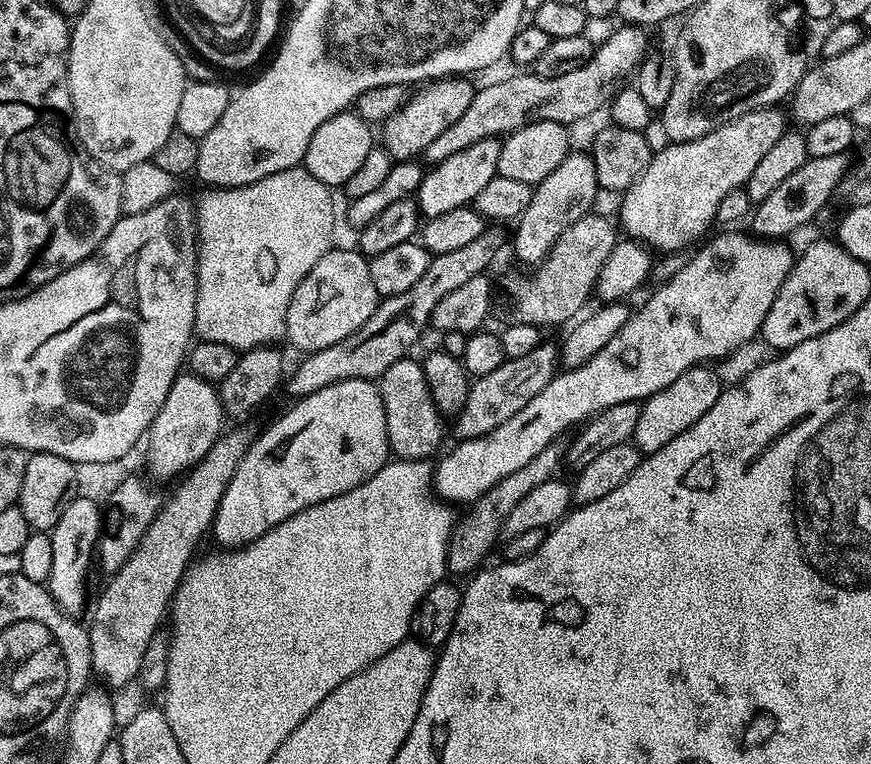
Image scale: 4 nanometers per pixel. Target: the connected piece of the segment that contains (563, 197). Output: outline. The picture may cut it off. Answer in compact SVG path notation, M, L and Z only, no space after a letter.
M569 151L566 158L562 158L562 162L553 172L546 174L546 178L542 178L542 182L534 185L532 197L530 198L530 206L526 206L526 210L520 215L520 219L515 221L514 228L516 233L510 236L510 244L512 240L512 252L524 264L532 264L531 266L539 266L552 251L554 242L558 242L558 238L562 238L562 234L570 226L574 226L574 222L578 222L578 218L589 215L592 212L592 203L594 202L594 194L598 190L596 175L594 174L594 162L591 155L587 151L576 152Z

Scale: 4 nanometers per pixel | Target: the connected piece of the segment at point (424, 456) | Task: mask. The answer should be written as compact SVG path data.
M412 359L394 362L394 366L390 366L390 370L380 376L378 387L382 406L386 410L386 430L391 455L401 460L428 460L441 451L440 443L444 440L446 420L436 411L436 404L426 386L421 361Z

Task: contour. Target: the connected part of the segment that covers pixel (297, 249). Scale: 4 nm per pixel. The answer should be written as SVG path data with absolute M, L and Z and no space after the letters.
M302 166L278 170L278 174L270 174L258 182L248 184L244 188L214 188L205 191L205 196L195 201L196 210L196 234L198 237L198 247L196 250L196 327L195 335L200 340L210 342L222 342L225 346L230 346L237 350L247 350L249 348L262 348L275 345L276 340L283 341L286 336L286 310L290 310L290 298L294 290L298 290L298 282L314 270L318 258L326 254L334 247L332 231L336 228L336 208L332 205L333 189L328 185L318 182L314 174L310 174Z

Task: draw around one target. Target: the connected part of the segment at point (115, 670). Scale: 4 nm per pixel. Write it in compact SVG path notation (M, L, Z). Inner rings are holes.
M231 428L216 439L196 467L183 477L184 482L172 498L161 505L140 545L117 572L111 573L112 581L105 586L104 596L96 600L92 624L87 625L92 671L97 677L100 675L99 683L109 689L124 688L137 679L139 668L149 655L148 647L160 623L163 620L165 623L172 598L197 555L196 547L204 535L209 535L222 494L226 494L238 462L242 462L252 444L254 432L248 428Z

